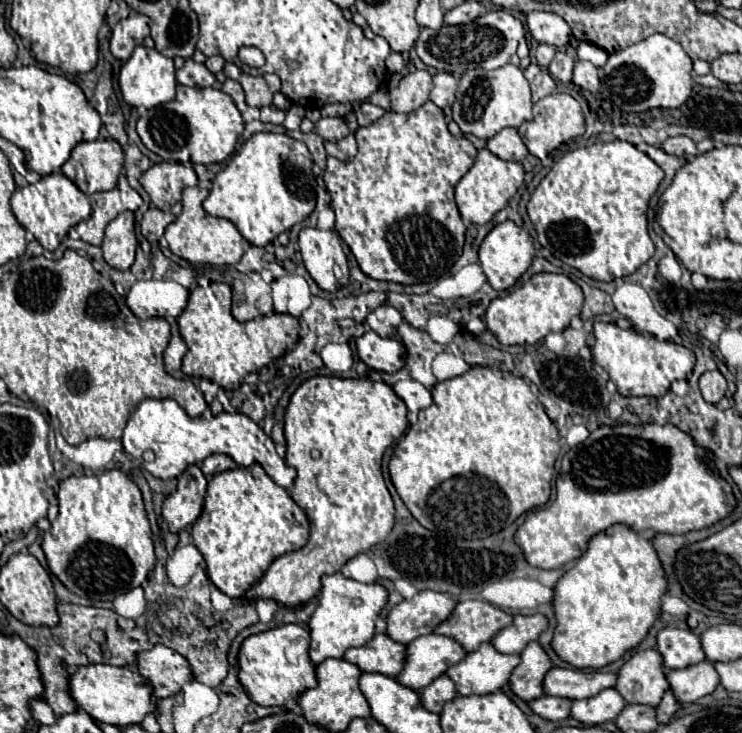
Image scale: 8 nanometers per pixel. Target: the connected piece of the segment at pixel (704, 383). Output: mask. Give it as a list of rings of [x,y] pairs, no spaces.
[[[718,370],[704,372],[700,376],[698,384],[700,384],[700,392],[702,392],[704,400],[710,404],[718,404],[718,400],[724,398],[724,394],[726,394],[726,380]]]

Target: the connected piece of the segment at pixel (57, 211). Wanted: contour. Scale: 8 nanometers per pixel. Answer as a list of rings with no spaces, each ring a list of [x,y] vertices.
[[[50,174],[40,178],[36,184],[28,184],[24,188],[18,188],[10,198],[12,212],[16,220],[34,234],[34,238],[46,248],[56,250],[62,238],[68,234],[68,230],[90,216],[90,202],[80,188],[68,180],[64,174]]]

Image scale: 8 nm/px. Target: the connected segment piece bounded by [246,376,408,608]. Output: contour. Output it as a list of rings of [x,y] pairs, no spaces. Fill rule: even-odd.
[[[314,376],[292,394],[284,414],[286,464],[296,470],[290,494],[310,520],[310,540],[302,550],[276,558],[262,580],[246,592],[246,598],[272,598],[282,606],[296,608],[320,592],[318,582],[324,574],[338,572],[350,558],[386,540],[394,524],[394,502],[384,484],[380,464],[386,448],[404,434],[408,426],[406,414],[406,404],[382,380],[372,382],[364,378],[346,380],[334,376]]]

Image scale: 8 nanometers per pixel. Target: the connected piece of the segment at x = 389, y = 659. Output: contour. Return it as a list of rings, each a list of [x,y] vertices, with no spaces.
[[[376,632],[370,642],[360,648],[350,648],[344,654],[344,660],[356,664],[362,672],[376,672],[394,678],[404,664],[404,644],[388,640],[384,632]]]

